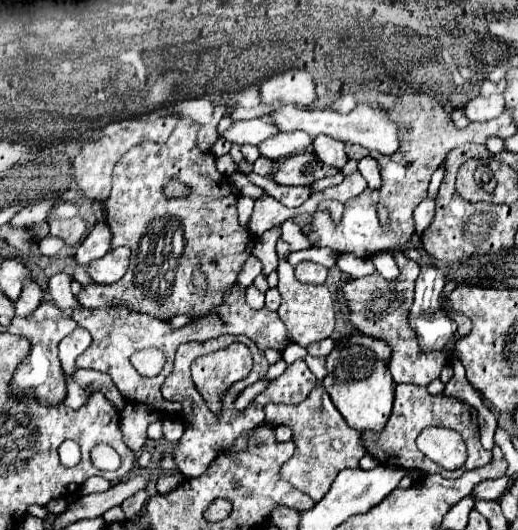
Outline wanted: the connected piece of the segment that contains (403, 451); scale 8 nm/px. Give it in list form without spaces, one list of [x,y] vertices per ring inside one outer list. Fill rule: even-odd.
[[[396,384],[394,408],[392,408],[392,416],[390,416],[386,428],[378,434],[376,432],[364,432],[362,440],[364,440],[368,454],[372,458],[376,458],[380,464],[400,466],[404,470],[422,470],[426,474],[440,474],[444,478],[456,478],[456,476],[462,476],[466,470],[474,470],[474,468],[480,468],[480,466],[486,466],[488,462],[492,462],[492,452],[484,450],[482,444],[480,444],[476,410],[470,404],[464,404],[460,400],[446,398],[444,394],[432,396],[432,394],[428,394],[426,388],[414,386],[414,384]],[[428,426],[450,428],[450,430],[456,430],[464,438],[464,444],[466,444],[466,450],[468,450],[468,460],[462,468],[452,470],[452,472],[450,470],[438,470],[438,466],[434,466],[432,460],[428,460],[424,454],[418,452],[416,436]]]

